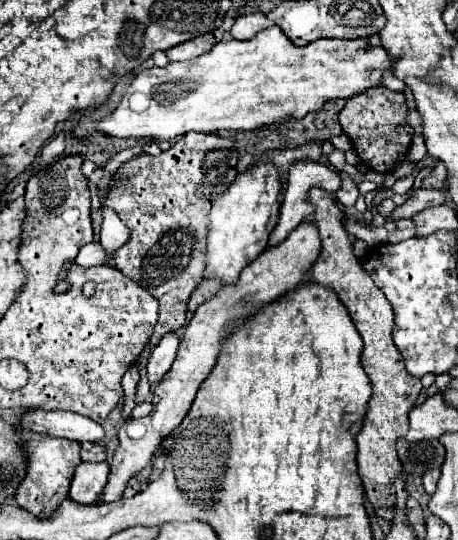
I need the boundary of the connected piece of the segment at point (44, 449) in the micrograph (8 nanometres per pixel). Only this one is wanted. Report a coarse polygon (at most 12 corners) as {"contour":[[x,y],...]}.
{"contour":[[20,426],[28,474],[16,502],[48,518],[68,498],[80,444]]}

